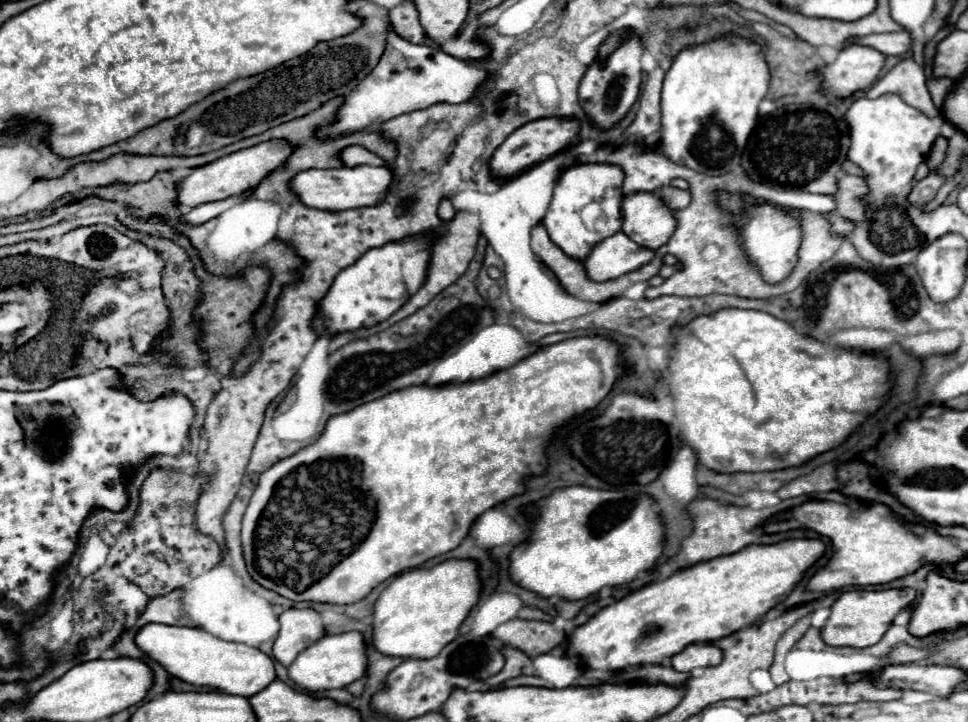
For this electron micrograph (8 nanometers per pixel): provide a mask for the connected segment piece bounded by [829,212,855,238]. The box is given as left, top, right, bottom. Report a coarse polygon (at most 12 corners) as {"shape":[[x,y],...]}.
{"shape":[[837,212],[829,214],[833,232],[847,238],[855,222],[841,218]]}

